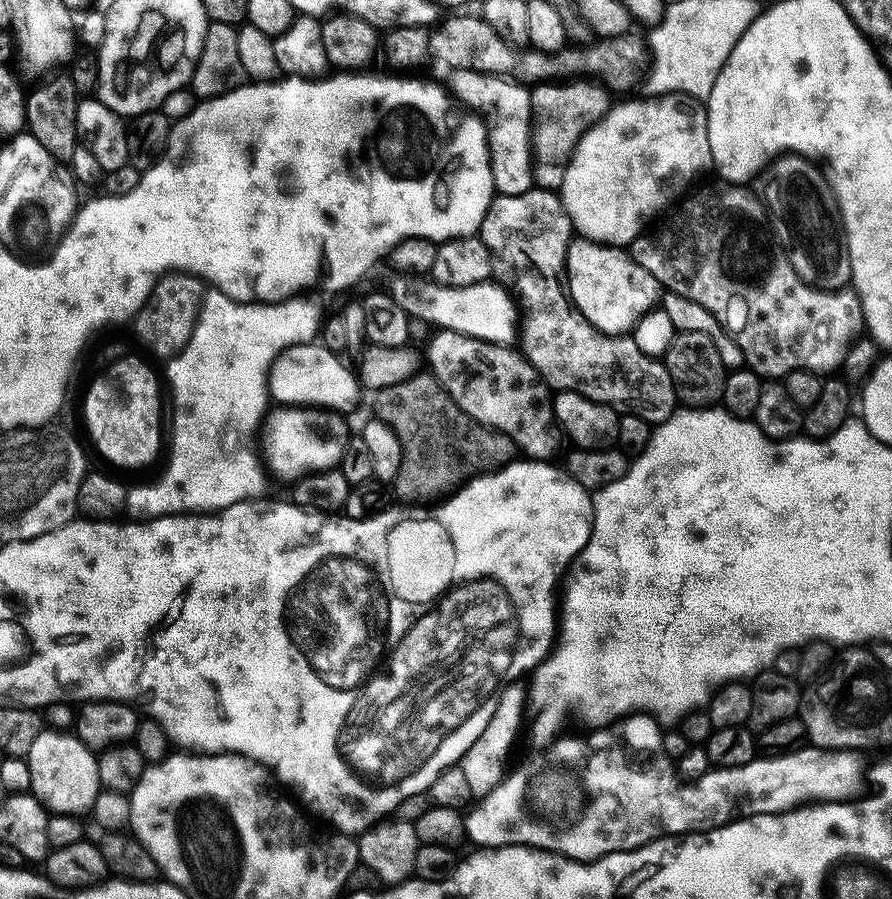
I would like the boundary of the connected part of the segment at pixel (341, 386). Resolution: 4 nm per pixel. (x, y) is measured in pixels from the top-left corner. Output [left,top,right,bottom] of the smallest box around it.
[268,342,360,414]

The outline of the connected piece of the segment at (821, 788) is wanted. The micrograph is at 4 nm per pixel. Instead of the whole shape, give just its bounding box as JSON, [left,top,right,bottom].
[464,714,866,862]

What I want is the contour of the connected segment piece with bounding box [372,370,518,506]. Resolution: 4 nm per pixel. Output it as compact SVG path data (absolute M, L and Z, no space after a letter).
M421 370L405 381L380 388L372 398L375 419L386 422L386 426L390 426L390 430L398 434L398 442L402 446L402 466L398 466L394 496L405 505L428 506L431 505L431 500L443 501L453 495L457 488L463 488L468 481L478 476L487 476L489 472L499 472L517 459L516 443L509 436L470 418L470 414L466 414L466 410L462 410L462 406L458 406L452 395L427 371Z

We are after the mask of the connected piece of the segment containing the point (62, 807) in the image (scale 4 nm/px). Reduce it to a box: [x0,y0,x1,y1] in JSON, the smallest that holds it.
[27,730,102,817]

